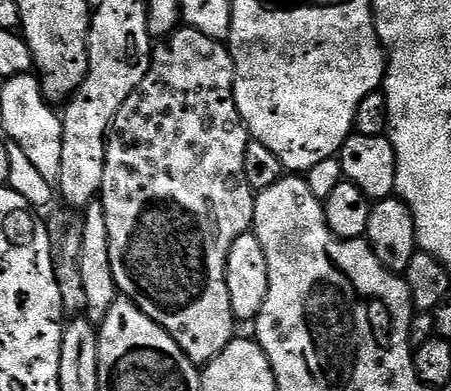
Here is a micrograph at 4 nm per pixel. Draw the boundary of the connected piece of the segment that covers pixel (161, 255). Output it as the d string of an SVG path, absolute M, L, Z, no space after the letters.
M179 29L165 40L163 47L155 46L150 68L140 90L132 96L114 119L114 126L106 144L106 164L100 202L108 221L108 257L112 261L112 277L119 292L131 299L156 325L160 325L180 345L180 349L195 365L205 365L215 359L236 338L236 320L232 313L232 301L228 297L226 266L228 253L241 235L254 226L254 201L256 193L244 177L244 153L252 142L252 136L242 122L234 100L234 62L227 44L209 39L208 36L191 29Z

